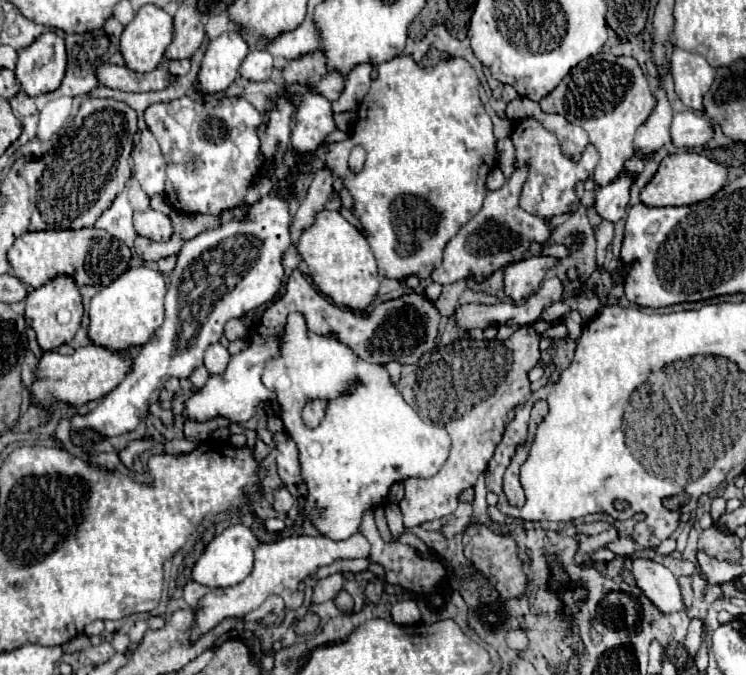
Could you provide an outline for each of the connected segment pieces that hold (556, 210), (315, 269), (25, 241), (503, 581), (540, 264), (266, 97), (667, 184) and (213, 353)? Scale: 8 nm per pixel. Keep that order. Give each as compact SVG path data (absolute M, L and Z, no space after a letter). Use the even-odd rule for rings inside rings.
M523 120L517 124L513 136L511 136L513 144L515 144L515 154L517 154L517 164L515 166L523 166L529 164L529 178L523 186L521 192L521 208L529 214L535 216L545 216L545 218L553 218L555 214L563 214L569 212L571 206L577 202L575 196L575 182L577 180L587 180L589 174L593 174L593 168L597 164L597 152L595 148L589 144L581 156L579 162L569 160L563 152L561 146L555 138L555 134L547 132L539 122L535 120Z
M323 210L317 214L315 222L303 230L295 246L311 270L311 280L325 298L349 310L367 310L379 290L381 278L369 244L353 224L349 224L339 212Z
M81 228L81 230L53 230L53 232L27 232L15 240L7 258L15 270L15 276L31 286L39 288L55 276L71 276L77 286L109 286L113 278L119 278L129 270L131 250L119 238L113 238L99 228Z
M473 524L471 528L465 530L463 534L463 546L465 546L465 558L471 560L475 564L477 570L485 572L497 586L497 590L505 596L505 598L519 598L525 592L525 584L527 584L527 576L521 568L521 560L517 556L517 544L511 536L501 536L501 534L493 534L491 530L487 530L487 526L479 526Z
M539 256L539 258L527 258L517 264L509 264L505 268L505 278L503 278L503 290L505 294L515 300L523 302L529 298L545 278L545 270L555 264L555 258L551 256Z
M241 76L235 80L235 84L233 84L227 92L215 94L215 96L205 96L205 100L213 102L213 100L219 100L219 98L223 98L223 96L243 96L243 98L249 100L259 112L269 112L269 110L273 110L273 108L275 108L275 102L277 102L281 96L289 98L289 96L285 94L285 88L283 88L281 84L275 84L275 82L271 82L271 80L267 80L267 82L253 82L253 80L245 80L245 78L241 78Z
M681 152L681 154L669 154L661 160L655 176L647 182L647 186L641 190L641 202L645 206L661 208L661 206L689 206L697 204L701 200L707 200L717 190L723 188L727 182L727 168L709 160L707 156L695 154L695 152Z
M217 342L205 352L205 368L209 370L209 374L223 374L225 366L229 364L229 358L231 354L227 352L227 348Z

